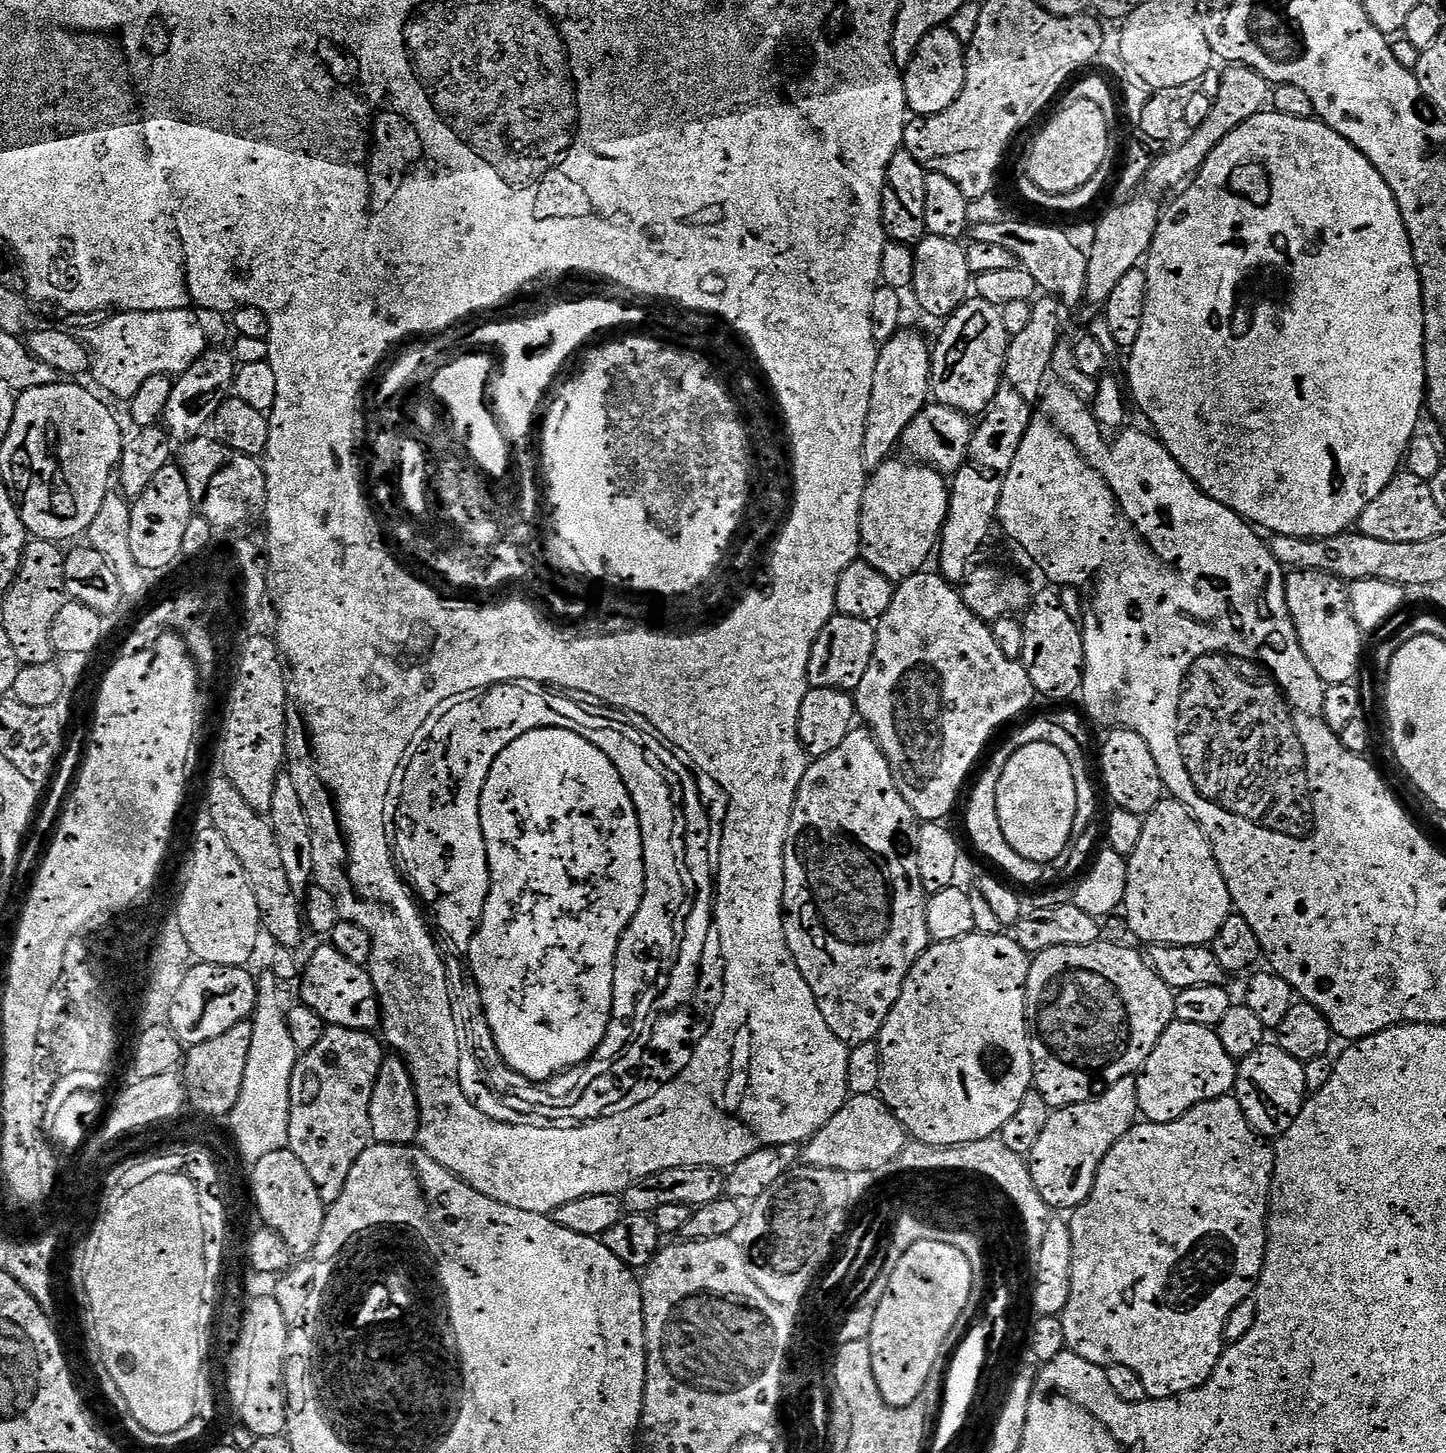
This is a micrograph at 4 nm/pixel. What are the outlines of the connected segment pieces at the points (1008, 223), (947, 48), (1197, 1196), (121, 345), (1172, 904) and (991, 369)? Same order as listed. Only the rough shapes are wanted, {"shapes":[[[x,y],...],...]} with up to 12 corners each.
{"shapes":[[[1015,218],[971,239],[1014,254],[1037,287],[1072,308],[1088,255],[1062,230]],[[951,27],[922,38],[902,72],[909,113],[946,110],[964,85]],[[1231,1095],[1133,1123],[1071,1213],[1067,1351],[1202,1387],[1264,1265]],[[203,310],[113,315],[90,341],[90,376],[131,402],[224,336]],[[1143,817],[1122,913],[1141,945],[1211,945],[1234,912],[1218,860]],[[972,296],[932,348],[933,399],[983,415],[1010,335]]]}

